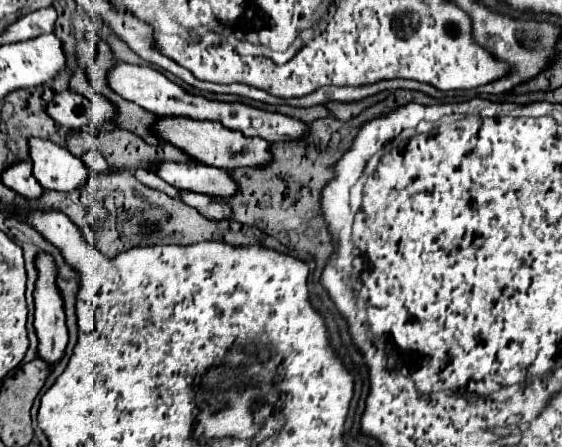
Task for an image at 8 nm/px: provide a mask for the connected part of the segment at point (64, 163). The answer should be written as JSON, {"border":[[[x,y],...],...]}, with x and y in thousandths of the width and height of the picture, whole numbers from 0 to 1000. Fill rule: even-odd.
{"border":[[[55,309],[59,394],[80,425],[126,430],[148,416],[162,394],[144,353],[133,353],[119,331],[94,322],[91,313]]]}

